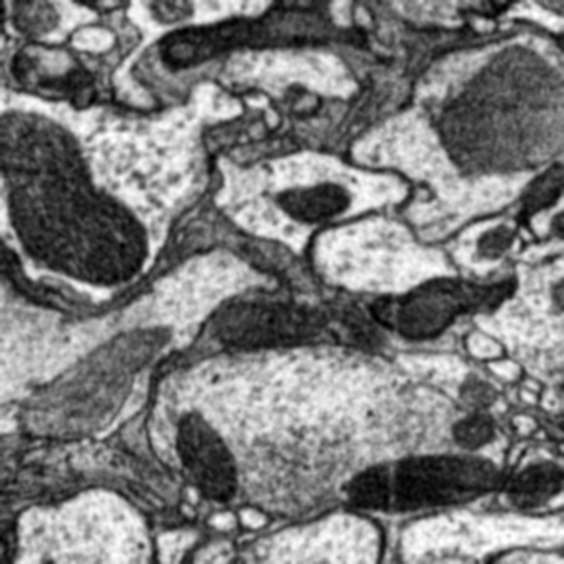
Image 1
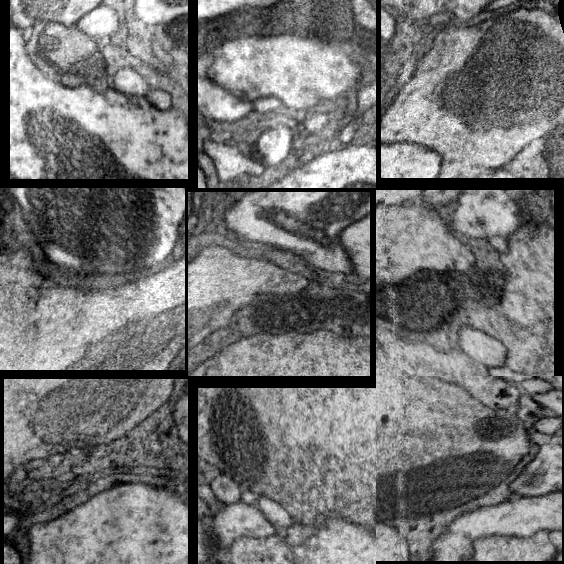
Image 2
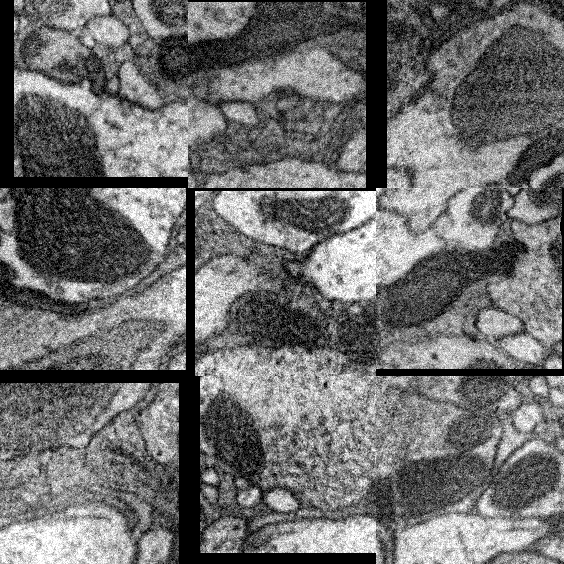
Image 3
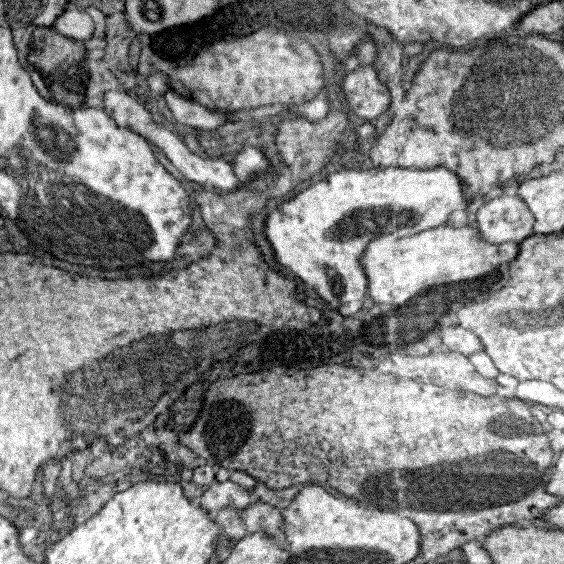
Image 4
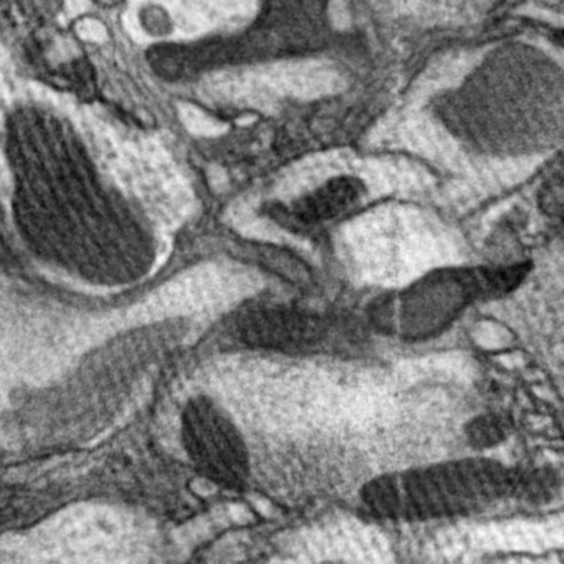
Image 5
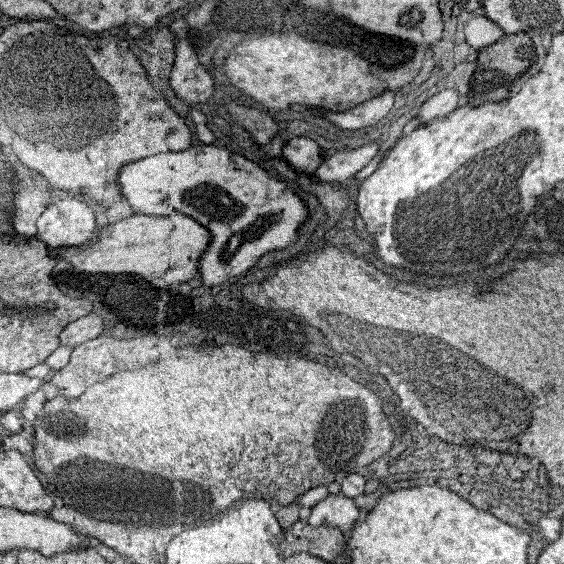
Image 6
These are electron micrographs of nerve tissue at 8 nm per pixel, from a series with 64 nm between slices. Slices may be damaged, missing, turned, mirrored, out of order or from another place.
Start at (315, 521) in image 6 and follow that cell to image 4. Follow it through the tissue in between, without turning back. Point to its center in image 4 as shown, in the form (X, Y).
(227, 493)

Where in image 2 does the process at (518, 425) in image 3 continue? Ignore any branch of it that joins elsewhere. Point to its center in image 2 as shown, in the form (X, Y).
(547, 425)

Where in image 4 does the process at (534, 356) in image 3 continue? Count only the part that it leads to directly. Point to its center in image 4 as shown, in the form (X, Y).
(484, 364)

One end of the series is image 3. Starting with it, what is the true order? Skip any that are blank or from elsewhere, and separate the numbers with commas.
3, 1, 5, 2, 6, 4

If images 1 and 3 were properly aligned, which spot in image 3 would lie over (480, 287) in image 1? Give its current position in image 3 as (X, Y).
(481, 253)

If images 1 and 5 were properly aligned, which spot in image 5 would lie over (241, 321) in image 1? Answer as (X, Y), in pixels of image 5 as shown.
(250, 321)

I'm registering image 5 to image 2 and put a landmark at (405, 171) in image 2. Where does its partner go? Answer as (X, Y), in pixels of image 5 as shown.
(402, 179)

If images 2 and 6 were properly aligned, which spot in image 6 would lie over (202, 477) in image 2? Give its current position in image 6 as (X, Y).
(375, 476)

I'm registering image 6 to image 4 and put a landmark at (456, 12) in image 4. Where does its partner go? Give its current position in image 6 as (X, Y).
(101, 2)

